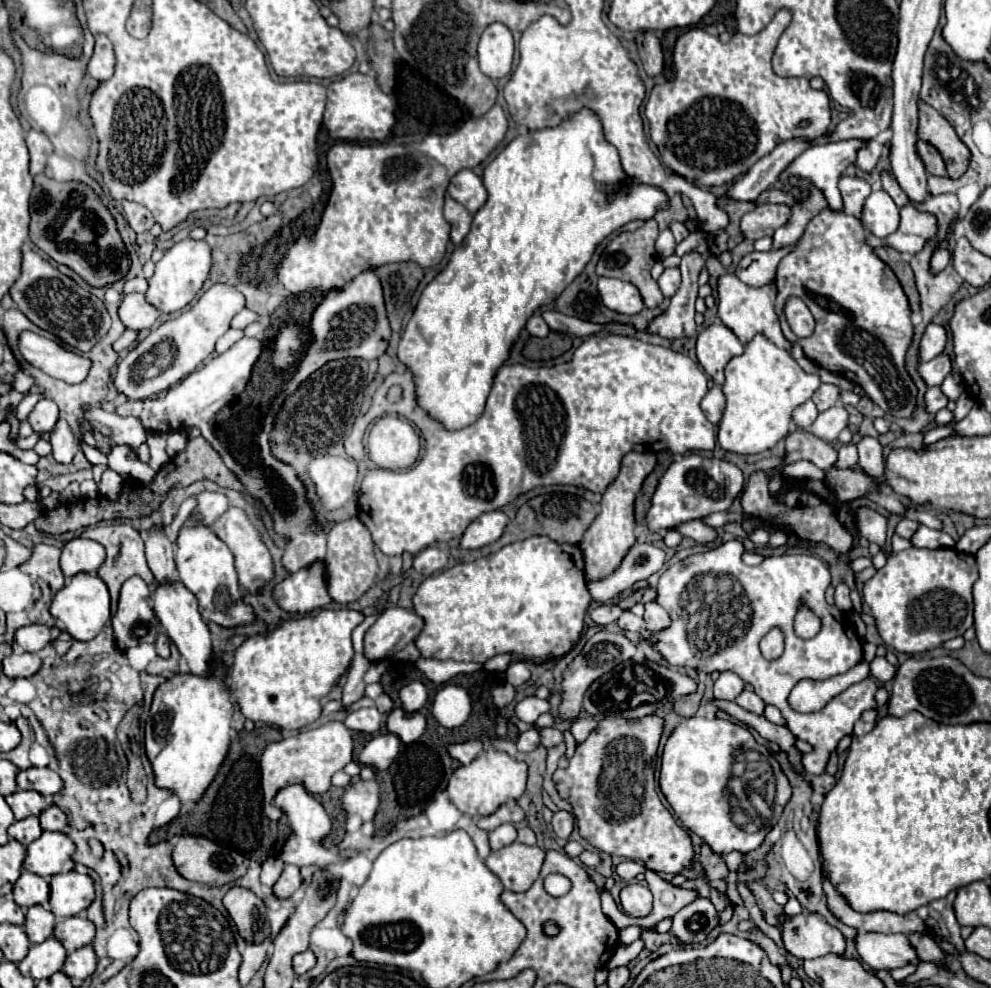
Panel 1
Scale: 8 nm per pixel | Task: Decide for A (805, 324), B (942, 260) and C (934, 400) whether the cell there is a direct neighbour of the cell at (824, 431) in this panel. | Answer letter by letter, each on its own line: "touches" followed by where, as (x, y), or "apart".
A: apart
B: apart
C: apart

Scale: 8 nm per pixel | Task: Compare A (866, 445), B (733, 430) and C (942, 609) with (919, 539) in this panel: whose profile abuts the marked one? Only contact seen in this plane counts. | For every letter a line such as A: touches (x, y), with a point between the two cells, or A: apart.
A: apart
B: apart
C: touches (932, 548)

